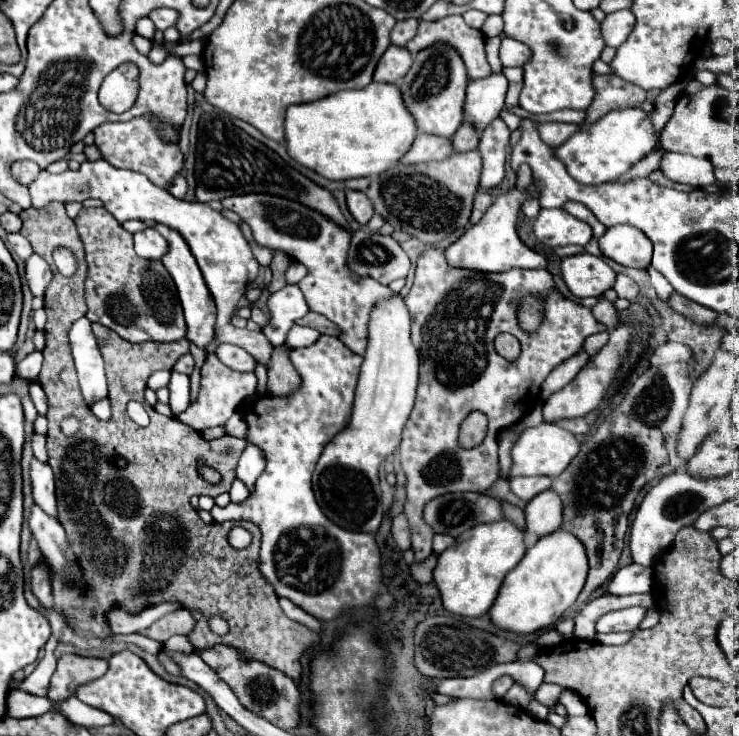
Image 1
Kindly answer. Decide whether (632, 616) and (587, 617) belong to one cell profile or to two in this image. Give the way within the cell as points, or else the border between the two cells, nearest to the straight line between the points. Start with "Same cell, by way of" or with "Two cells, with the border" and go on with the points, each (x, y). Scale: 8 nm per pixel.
Two cells, with the border (598, 633), (598, 631), (596, 630), (597, 621), (605, 613), (610, 613), (612, 610), (624, 609), (632, 606), (646, 606), (648, 610)

